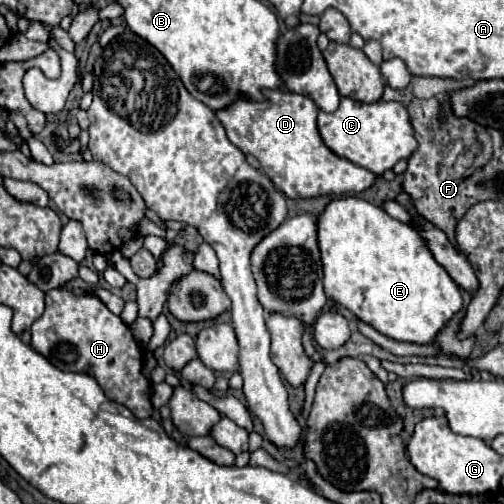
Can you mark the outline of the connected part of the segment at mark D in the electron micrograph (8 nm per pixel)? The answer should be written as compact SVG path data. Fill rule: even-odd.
M288 89L264 91L266 101L236 101L230 109L216 111L228 139L242 151L260 161L262 171L290 199L312 199L324 195L362 193L370 189L376 175L330 151L316 127L318 107L314 101Z

